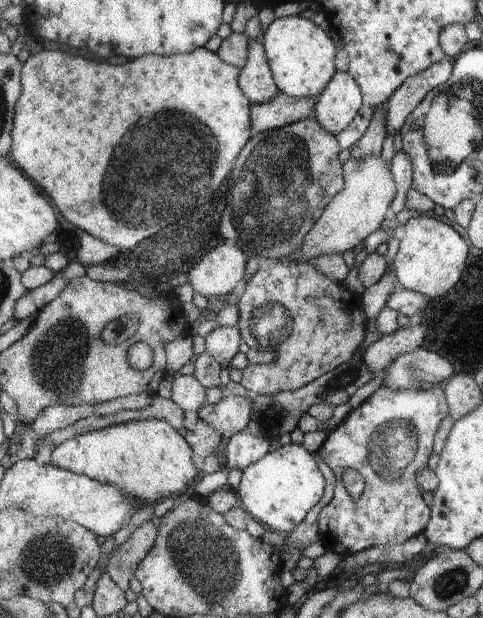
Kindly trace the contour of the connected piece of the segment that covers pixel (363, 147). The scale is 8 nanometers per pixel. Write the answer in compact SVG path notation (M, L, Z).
M387 103L376 107L368 130L364 136L350 148L352 159L360 162L369 156L380 156L385 136L387 135Z

